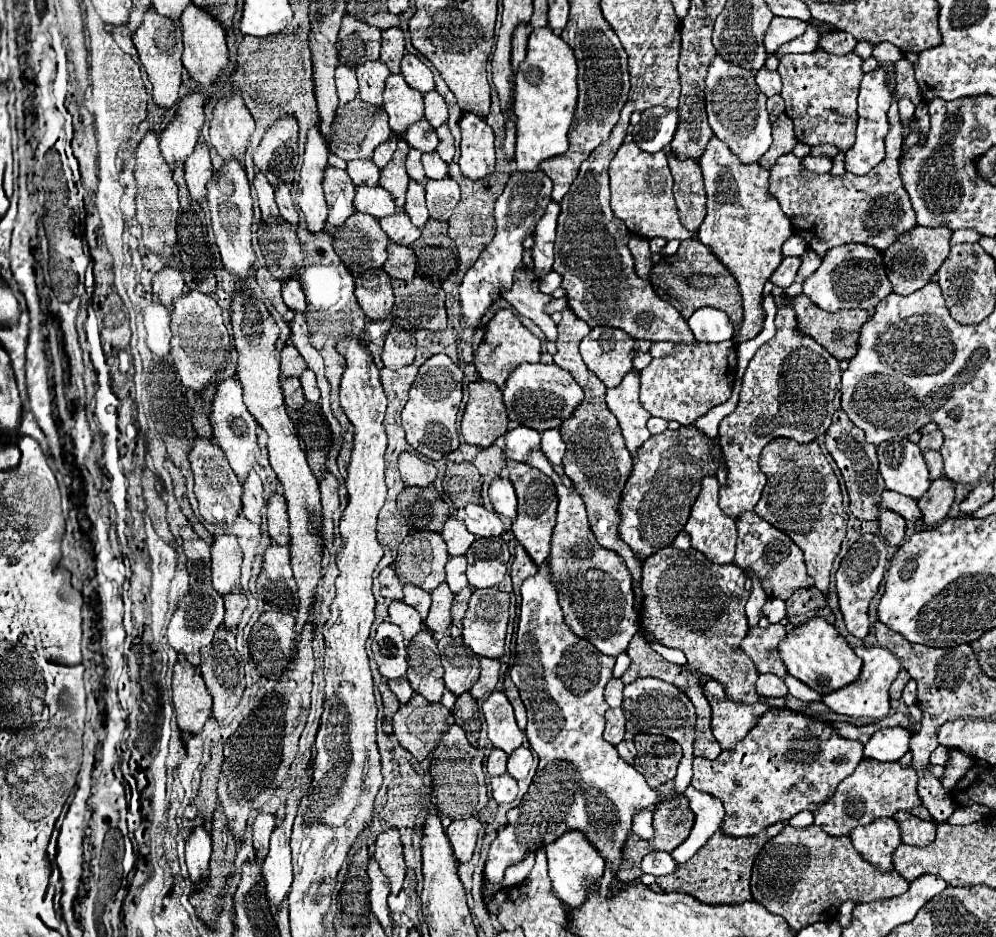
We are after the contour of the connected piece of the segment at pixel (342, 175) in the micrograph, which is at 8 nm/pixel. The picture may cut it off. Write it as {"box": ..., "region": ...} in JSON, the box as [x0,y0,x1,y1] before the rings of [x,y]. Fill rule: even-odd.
{"box":[322,167,356,227],"region":[[[326,167],[322,187],[328,203],[328,223],[338,227],[344,223],[344,219],[348,219],[356,211],[352,205],[356,187],[348,173],[336,167]]]}

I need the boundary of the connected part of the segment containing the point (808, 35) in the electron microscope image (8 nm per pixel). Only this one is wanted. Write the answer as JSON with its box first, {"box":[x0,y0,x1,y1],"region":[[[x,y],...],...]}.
{"box":[774,25,822,59],"region":[[[808,25],[808,31],[802,37],[798,37],[798,39],[794,39],[790,43],[784,43],[774,55],[780,59],[780,57],[790,55],[790,53],[810,53],[810,51],[816,51],[820,35],[822,35],[822,31],[816,25]]]}

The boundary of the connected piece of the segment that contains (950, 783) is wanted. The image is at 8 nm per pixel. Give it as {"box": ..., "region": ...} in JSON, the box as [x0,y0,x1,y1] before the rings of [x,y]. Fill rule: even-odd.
{"box":[942,749,974,791],"region":[[[950,749],[950,757],[948,763],[944,767],[944,775],[942,775],[942,787],[946,791],[950,791],[954,787],[954,783],[958,783],[958,779],[962,779],[962,775],[972,767],[974,759],[958,749]]]}

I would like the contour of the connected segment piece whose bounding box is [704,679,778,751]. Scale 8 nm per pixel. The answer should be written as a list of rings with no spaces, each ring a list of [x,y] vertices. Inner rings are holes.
[[[714,679],[704,683],[704,691],[712,707],[712,733],[724,751],[732,751],[736,743],[748,735],[748,731],[758,723],[764,713],[768,713],[770,709],[778,709],[768,705],[766,701],[732,701],[724,693],[724,687]]]

